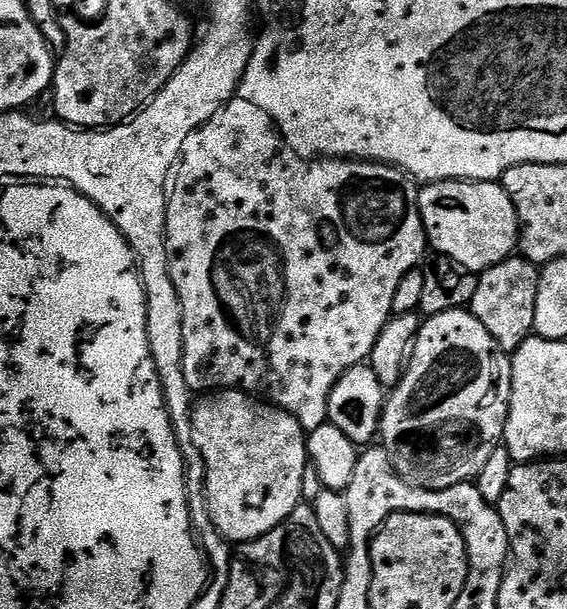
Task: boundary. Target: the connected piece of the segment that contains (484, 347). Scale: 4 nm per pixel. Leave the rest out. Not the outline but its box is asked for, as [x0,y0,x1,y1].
[380,310,512,491]

